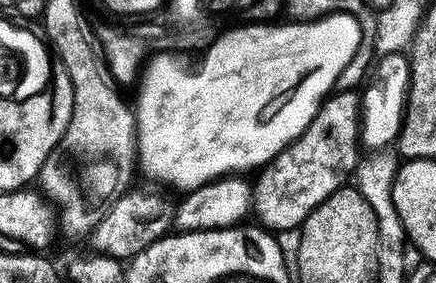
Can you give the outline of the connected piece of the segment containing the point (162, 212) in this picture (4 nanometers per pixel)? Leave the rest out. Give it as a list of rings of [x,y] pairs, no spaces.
[[[136,189],[128,190],[112,202],[105,217],[89,236],[94,250],[100,255],[120,261],[130,261],[149,245],[168,234],[173,227],[173,203],[159,195],[142,195]]]

